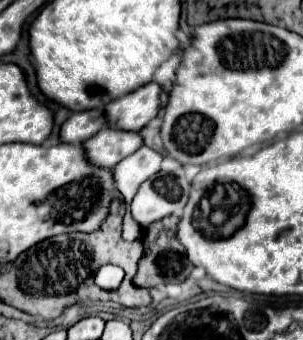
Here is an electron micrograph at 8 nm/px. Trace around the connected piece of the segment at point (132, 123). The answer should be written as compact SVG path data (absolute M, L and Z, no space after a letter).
M150 82L106 106L108 124L120 130L142 130L160 112L162 86Z

